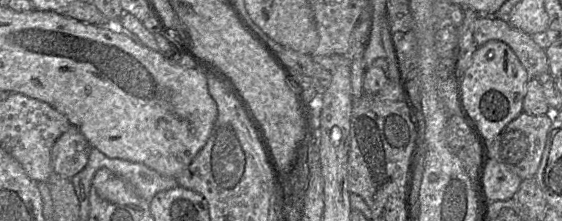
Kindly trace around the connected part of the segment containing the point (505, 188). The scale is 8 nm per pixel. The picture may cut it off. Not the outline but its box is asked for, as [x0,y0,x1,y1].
[483,159,522,201]

